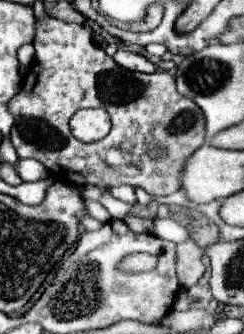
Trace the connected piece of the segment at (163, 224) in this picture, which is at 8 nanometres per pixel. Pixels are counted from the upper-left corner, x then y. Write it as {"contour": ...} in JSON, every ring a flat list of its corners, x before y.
{"contour":[[155,218,154,234,175,244,186,241,190,237,187,229,171,218]]}

